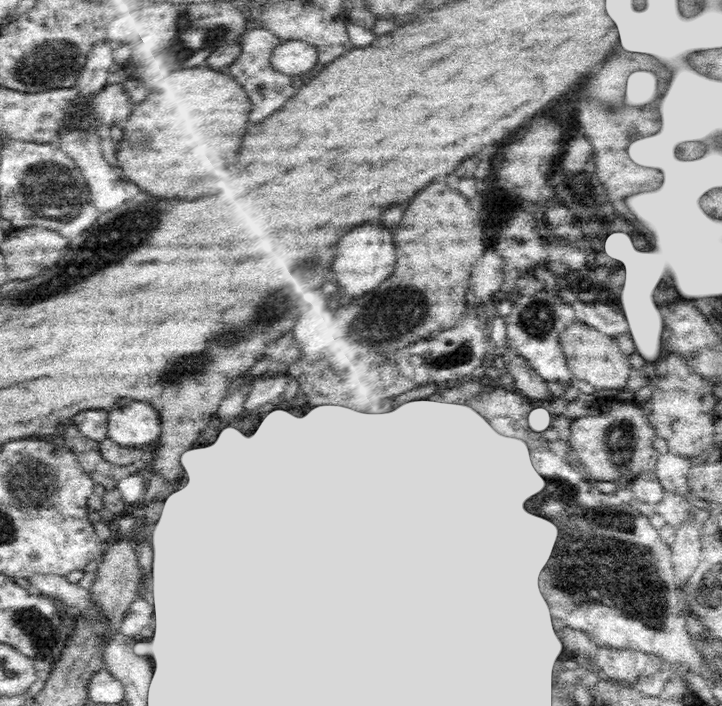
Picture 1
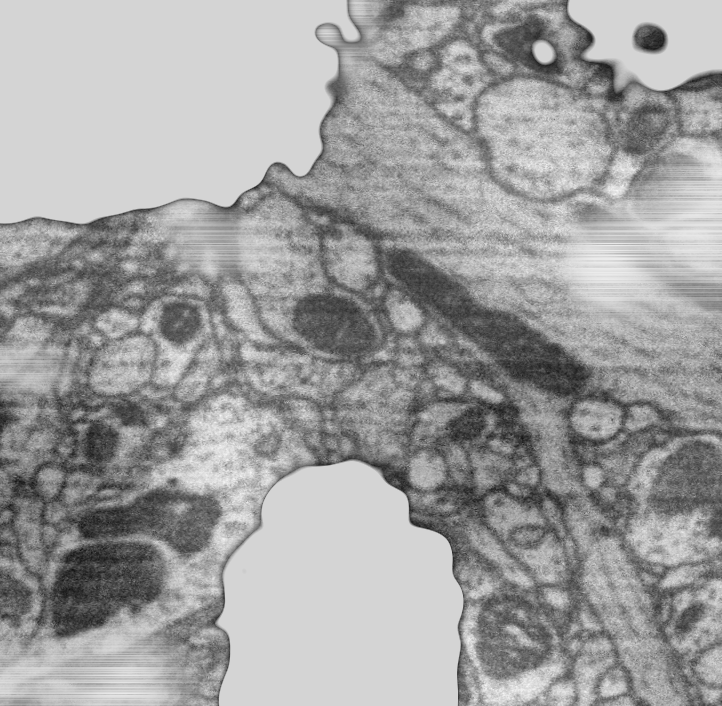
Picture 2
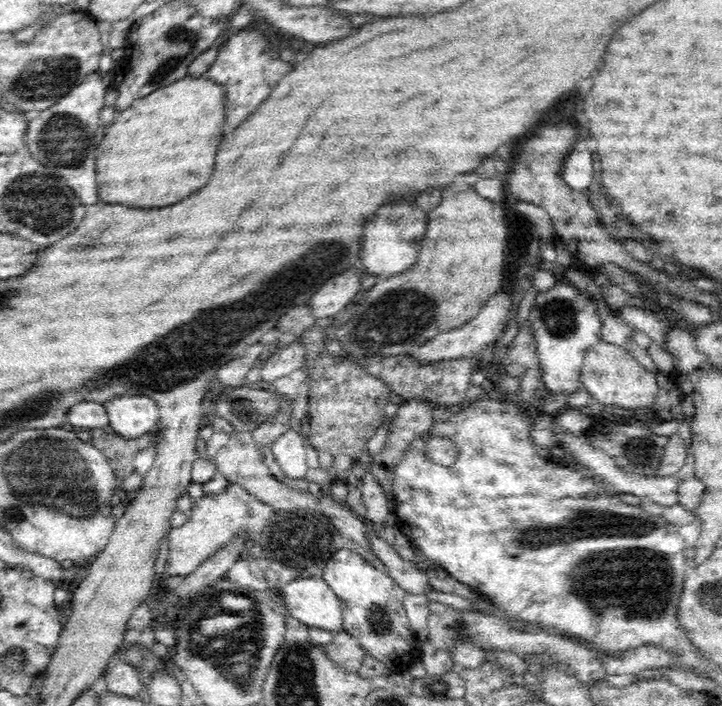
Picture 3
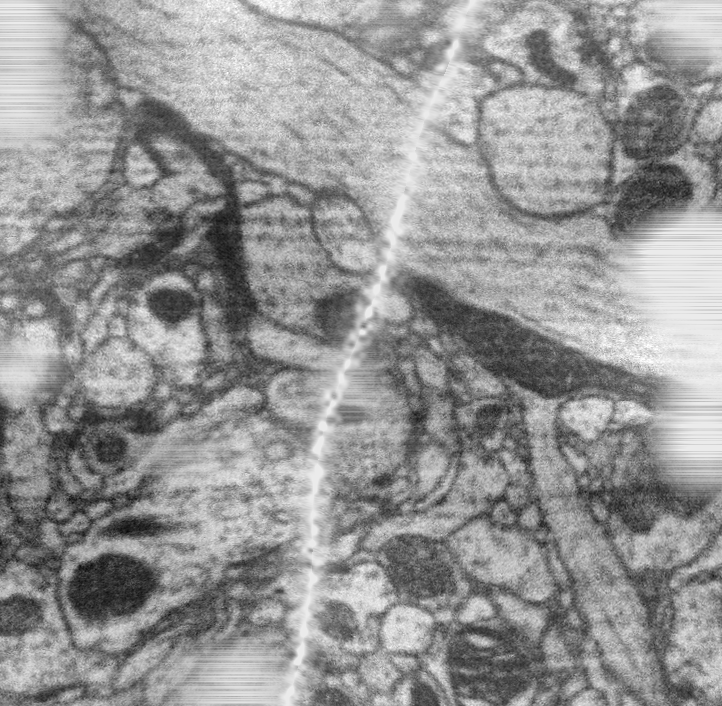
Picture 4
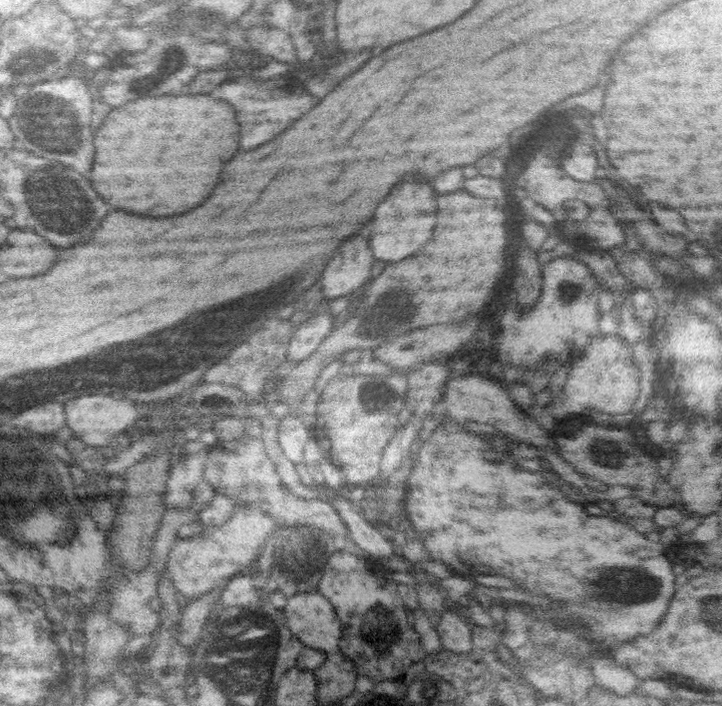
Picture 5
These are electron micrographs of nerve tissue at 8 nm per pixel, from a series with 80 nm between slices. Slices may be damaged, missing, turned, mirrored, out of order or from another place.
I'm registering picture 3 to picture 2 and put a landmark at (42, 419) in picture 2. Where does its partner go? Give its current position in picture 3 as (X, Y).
(705, 432)

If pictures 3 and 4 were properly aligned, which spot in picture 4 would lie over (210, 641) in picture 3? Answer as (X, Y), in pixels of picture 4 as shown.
(508, 677)

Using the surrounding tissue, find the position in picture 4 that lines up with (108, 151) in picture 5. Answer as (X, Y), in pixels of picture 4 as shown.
(601, 150)

